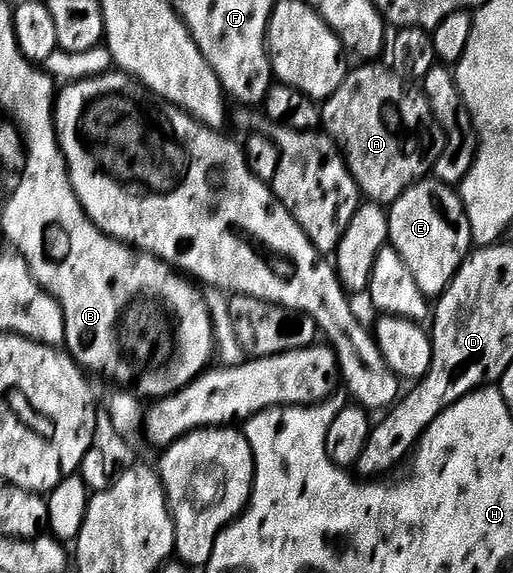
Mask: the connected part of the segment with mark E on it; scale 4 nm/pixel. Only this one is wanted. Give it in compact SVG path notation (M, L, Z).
M424 180L410 186L387 210L389 245L401 252L401 260L413 272L413 280L429 300L444 294L461 264L473 249L469 216L458 189L438 180Z

